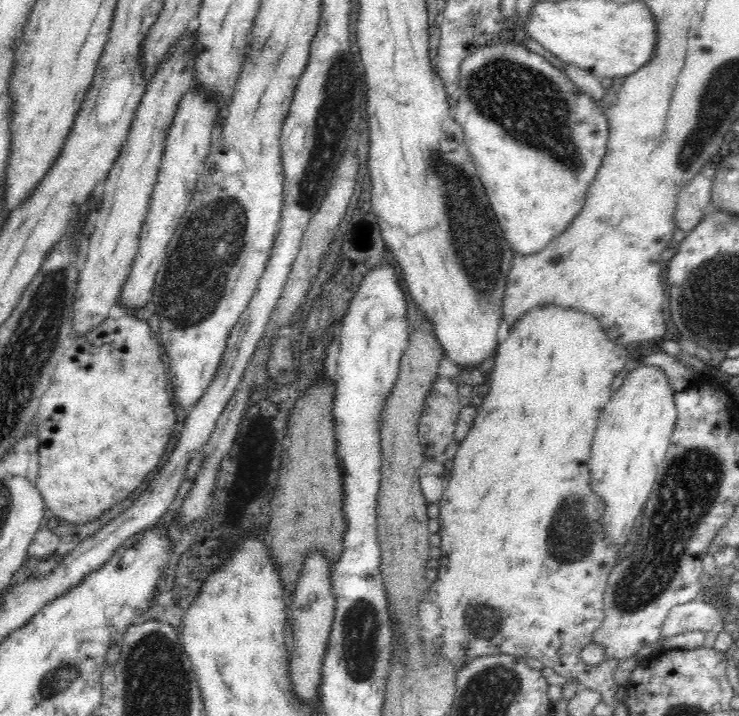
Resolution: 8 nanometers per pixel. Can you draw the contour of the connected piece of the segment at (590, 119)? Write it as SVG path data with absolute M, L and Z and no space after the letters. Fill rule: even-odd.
M496 38L491 42L482 44L480 48L476 48L470 56L464 58L462 61L459 70L461 95L453 111L453 118L463 129L467 150L473 158L478 176L480 176L486 192L488 192L489 203L494 208L494 212L496 212L496 218L498 218L498 222L502 226L502 232L504 232L504 236L508 240L508 245L512 247L512 251L515 254L537 254L548 245L548 242L551 242L552 238L558 236L563 230L566 230L566 226L582 210L589 187L599 172L602 159L604 159L609 138L609 125L600 104L593 98L590 98L585 92L582 92L562 70L558 70L556 66L552 66L544 56L529 51L518 39L503 42L498 41L499 39Z

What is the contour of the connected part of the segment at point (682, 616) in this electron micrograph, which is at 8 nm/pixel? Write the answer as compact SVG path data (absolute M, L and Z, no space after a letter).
M700 597L691 602L675 605L661 627L661 638L670 638L693 631L707 633L712 631L721 615L714 605Z

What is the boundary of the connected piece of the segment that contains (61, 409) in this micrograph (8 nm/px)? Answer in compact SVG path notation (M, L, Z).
M125 313L119 318L108 317L100 322L98 326L86 330L84 334L72 336L67 343L64 356L58 360L48 391L44 392L43 398L40 399L38 412L33 419L34 427L36 427L36 437L38 437L39 470L36 486L44 499L45 506L66 522L84 524L94 520L115 502L120 501L133 490L136 490L142 484L142 480L156 468L158 460L164 454L178 412L171 400L169 384L166 383L166 376L164 375L164 367L161 366L162 362L165 362L165 355L162 346L158 342L160 340L158 336L152 334L148 322L144 322L144 319L140 319L138 315Z

